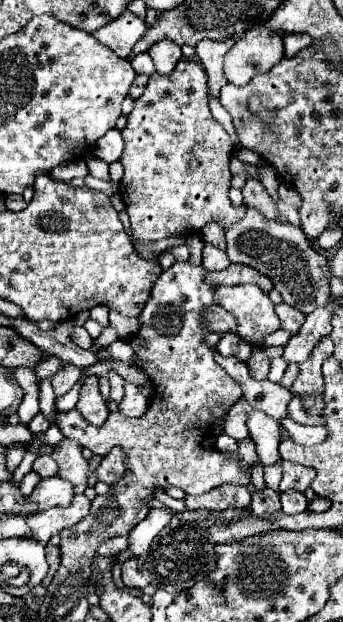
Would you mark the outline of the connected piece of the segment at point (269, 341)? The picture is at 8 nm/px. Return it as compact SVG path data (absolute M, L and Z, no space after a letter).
M279 329L279 331L271 333L269 337L265 337L263 345L265 345L265 347L271 347L271 345L279 345L279 347L285 347L285 343L287 343L289 339L291 339L291 335L287 335L283 329Z

